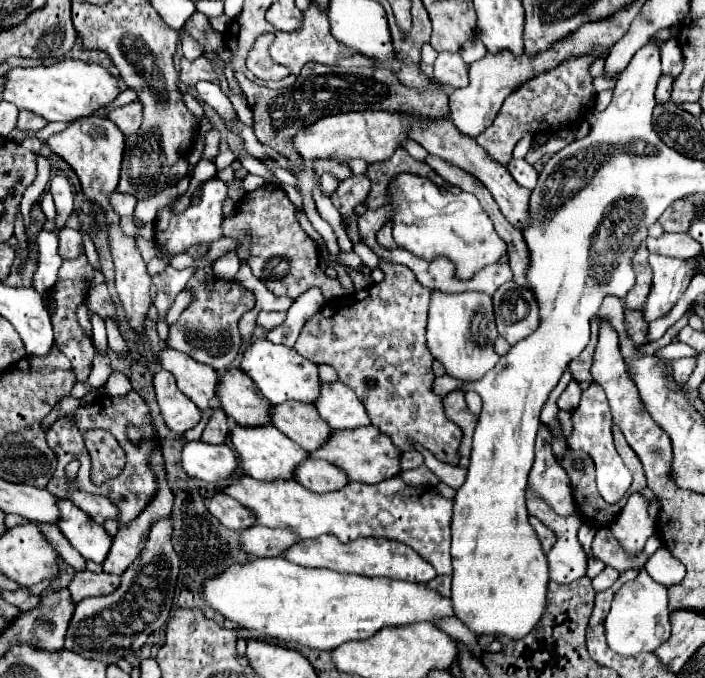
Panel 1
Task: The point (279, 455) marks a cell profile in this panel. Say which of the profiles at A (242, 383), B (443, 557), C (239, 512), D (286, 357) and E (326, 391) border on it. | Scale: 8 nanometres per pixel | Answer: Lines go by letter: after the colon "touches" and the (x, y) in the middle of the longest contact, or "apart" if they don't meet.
A: touches (251, 425)
B: touches (264, 480)
C: apart
D: apart
E: apart

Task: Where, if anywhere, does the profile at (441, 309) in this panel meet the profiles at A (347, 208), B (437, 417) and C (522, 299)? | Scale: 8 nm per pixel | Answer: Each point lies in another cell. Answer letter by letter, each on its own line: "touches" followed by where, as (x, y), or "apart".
A: apart
B: touches (428, 311)
C: touches (494, 316)

